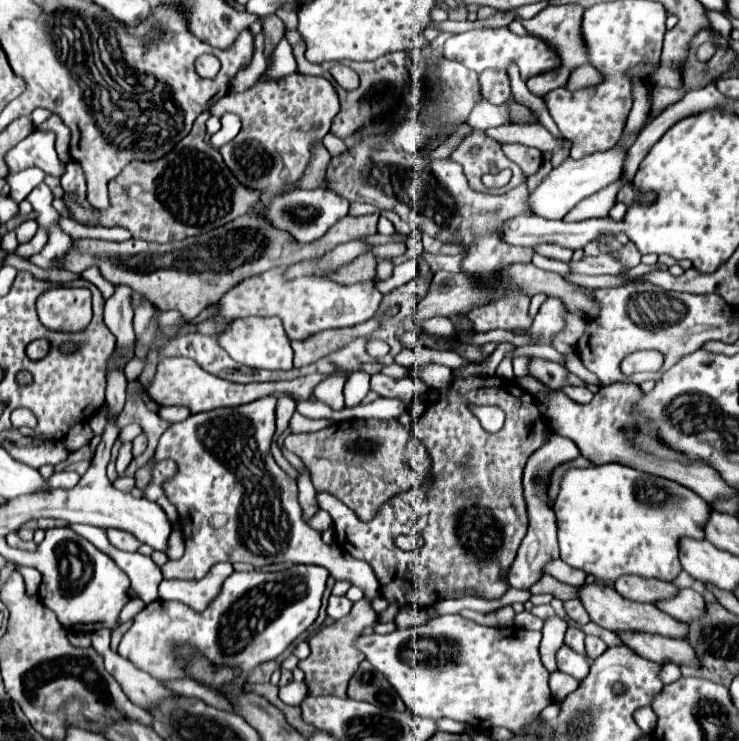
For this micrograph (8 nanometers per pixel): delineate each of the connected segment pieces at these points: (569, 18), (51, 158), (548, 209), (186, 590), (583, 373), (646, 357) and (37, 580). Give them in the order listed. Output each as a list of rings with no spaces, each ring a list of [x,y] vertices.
[[[551,5],[521,23],[529,35],[543,39],[553,49],[561,49],[561,61],[571,71],[587,63],[581,47],[581,15],[583,9],[579,5]]]
[[[35,129],[29,137],[25,137],[7,153],[5,161],[9,165],[9,173],[29,167],[39,167],[47,171],[47,175],[53,175],[57,179],[61,179],[61,175],[65,173],[65,163],[55,151],[53,131]]]
[[[613,147],[603,153],[593,153],[587,155],[579,161],[567,157],[559,167],[553,167],[551,173],[533,189],[529,191],[529,197],[525,201],[529,213],[545,217],[545,219],[563,219],[581,199],[597,193],[599,189],[607,187],[609,183],[617,181],[623,171],[623,161],[625,161],[625,151],[619,147]]]
[[[217,563],[209,569],[203,579],[197,581],[179,581],[163,579],[159,585],[159,599],[163,601],[181,601],[193,611],[205,611],[209,603],[219,595],[221,583],[233,573],[231,563]]]
[[[569,353],[566,355],[564,366],[569,372],[579,376],[583,381],[585,381],[585,383],[597,386],[601,385],[597,376],[588,372],[588,370],[583,366],[576,353]]]
[[[637,351],[623,359],[621,371],[625,375],[633,375],[639,371],[659,371],[661,363],[663,363],[663,355],[659,351]]]
[[[19,567],[21,569],[21,575],[25,579],[25,589],[29,595],[37,595],[37,589],[41,585],[41,575],[37,573],[37,569],[33,567]]]

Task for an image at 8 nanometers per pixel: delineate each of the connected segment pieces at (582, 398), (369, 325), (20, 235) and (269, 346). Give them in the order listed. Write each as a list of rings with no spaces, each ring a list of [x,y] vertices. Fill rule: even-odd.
[[[563,387],[565,395],[569,395],[575,403],[589,403],[593,399],[593,393],[587,387]]]
[[[369,319],[365,323],[359,323],[359,325],[353,325],[353,327],[345,327],[345,329],[327,329],[327,331],[321,331],[317,335],[311,335],[307,341],[311,343],[293,343],[293,349],[295,349],[295,367],[301,367],[301,365],[307,365],[309,363],[309,357],[311,357],[311,363],[319,361],[321,357],[327,357],[329,353],[345,347],[347,343],[351,343],[353,339],[357,337],[367,337],[371,335],[375,329],[379,327],[377,321]]]
[[[27,221],[27,223],[23,223],[21,227],[15,229],[15,233],[17,233],[17,241],[19,241],[19,243],[27,243],[27,241],[31,241],[33,235],[35,235],[35,221]]]
[[[243,317],[235,319],[217,337],[217,345],[229,353],[237,363],[251,369],[293,369],[291,341],[279,317]]]

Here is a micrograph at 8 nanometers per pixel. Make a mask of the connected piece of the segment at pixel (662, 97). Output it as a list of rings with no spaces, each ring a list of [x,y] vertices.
[[[655,87],[653,93],[651,93],[651,115],[657,117],[663,109],[667,109],[669,105],[681,101],[683,93],[681,91],[675,91],[675,89],[663,89],[663,87]]]

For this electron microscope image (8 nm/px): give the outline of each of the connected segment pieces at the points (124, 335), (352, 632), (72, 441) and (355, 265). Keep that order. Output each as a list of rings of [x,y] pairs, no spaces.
[[[115,285],[115,293],[105,303],[105,325],[117,337],[117,349],[125,351],[133,341],[133,289],[129,285]]]
[[[363,597],[363,599],[359,599],[359,601],[353,603],[349,615],[345,615],[339,621],[335,621],[333,625],[323,627],[317,635],[313,635],[309,639],[311,655],[307,659],[299,661],[299,669],[303,669],[305,683],[309,687],[307,695],[311,695],[311,697],[319,697],[319,695],[347,697],[349,679],[357,671],[359,663],[365,659],[365,655],[355,647],[355,641],[359,639],[359,635],[363,633],[363,629],[371,627],[375,621],[377,621],[377,613],[373,611],[371,601]]]
[[[77,423],[77,425],[67,433],[67,437],[63,439],[63,443],[65,443],[65,447],[69,447],[69,451],[77,451],[77,449],[81,449],[83,445],[87,445],[91,439],[93,439],[93,431],[91,431],[89,423]]]
[[[367,253],[359,259],[355,259],[351,265],[345,265],[339,271],[335,271],[333,275],[329,275],[329,279],[337,281],[341,285],[351,285],[351,283],[361,283],[361,281],[375,281],[375,265],[377,265],[377,259]]]

